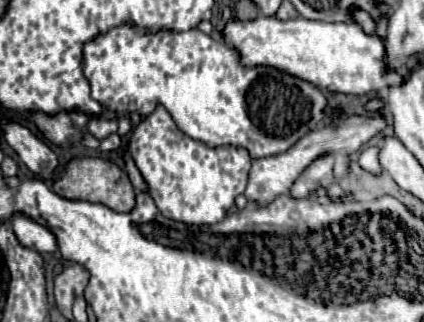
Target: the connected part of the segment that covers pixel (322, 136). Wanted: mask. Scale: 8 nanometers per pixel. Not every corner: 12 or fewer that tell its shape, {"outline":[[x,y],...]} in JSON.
{"outline":[[350,115],[286,153],[252,161],[248,201],[266,207],[322,155],[352,155],[384,129]]}

